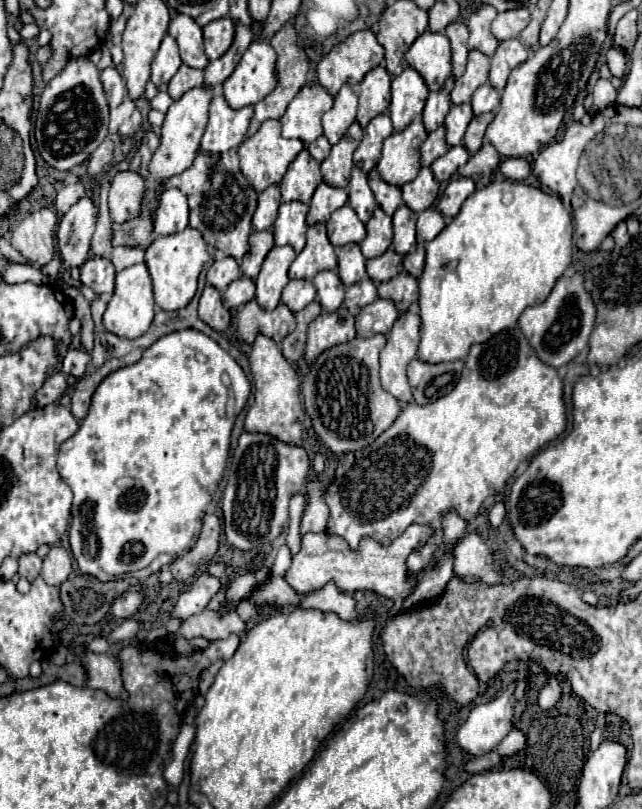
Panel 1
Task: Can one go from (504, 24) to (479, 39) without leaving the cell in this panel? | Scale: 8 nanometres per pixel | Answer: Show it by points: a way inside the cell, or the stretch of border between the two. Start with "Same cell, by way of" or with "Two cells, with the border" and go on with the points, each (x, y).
Two cells, with the border (499, 13), (491, 25), (492, 34), (499, 40), (499, 42)

